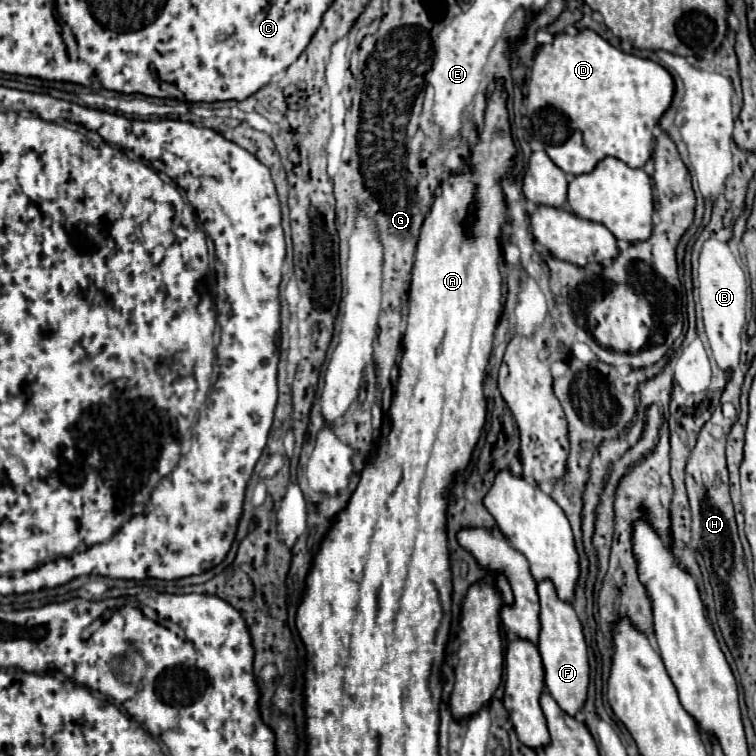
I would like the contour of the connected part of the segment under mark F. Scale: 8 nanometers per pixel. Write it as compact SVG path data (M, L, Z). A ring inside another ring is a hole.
M539 581L537 593L541 601L541 631L539 631L539 643L537 649L543 659L545 669L545 687L553 695L553 699L559 703L563 711L569 715L575 715L585 699L587 699L587 687L589 687L589 663L587 663L587 645L583 637L581 623L571 607L571 603L561 601L553 589L551 581Z

